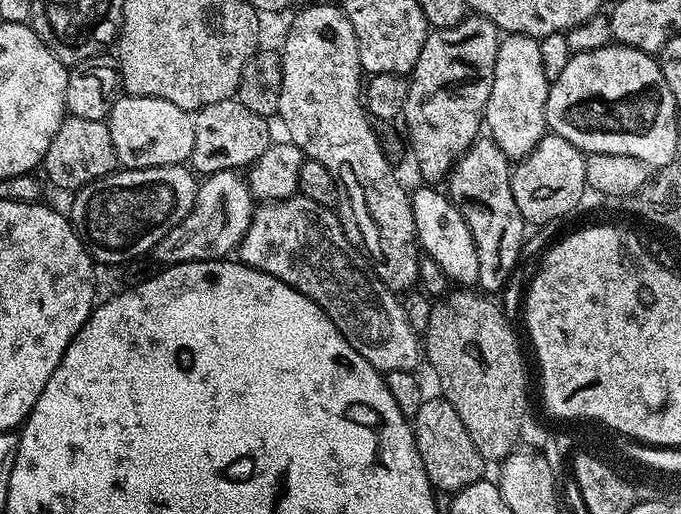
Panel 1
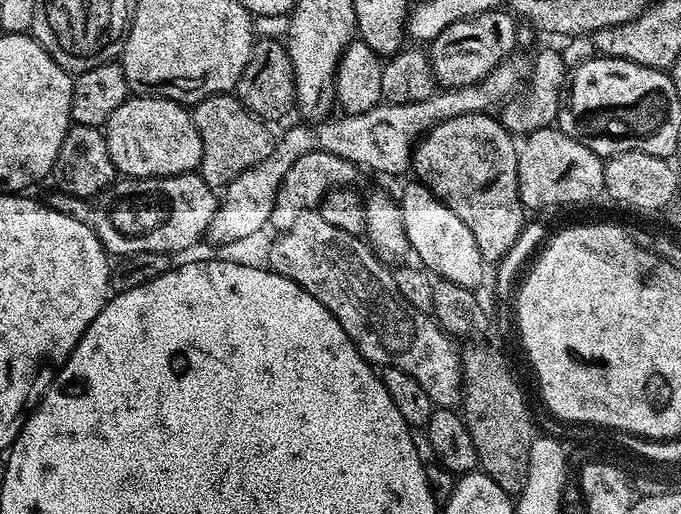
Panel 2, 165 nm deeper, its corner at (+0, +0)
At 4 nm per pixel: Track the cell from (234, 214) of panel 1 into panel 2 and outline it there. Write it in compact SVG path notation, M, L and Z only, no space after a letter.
M513 54L507 56L494 70L486 76L486 78L462 88L450 88L447 90L437 91L428 100L422 102L410 102L409 104L389 104L381 102L375 104L370 110L366 110L366 114L354 114L346 116L337 115L337 120L333 118L325 118L319 122L299 122L293 128L288 128L284 132L284 137L277 139L272 145L272 152L265 160L260 162L258 166L254 166L250 170L246 170L234 180L230 182L227 188L223 189L222 195L219 197L216 205L216 213L210 222L206 233L207 243L212 244L236 244L239 240L248 240L251 236L256 236L265 227L269 227L272 211L274 210L274 202L278 190L282 186L282 182L286 178L286 170L290 170L290 166L294 166L294 162L298 162L298 158L302 158L302 154L310 154L311 152L329 152L343 160L349 160L352 164L359 166L361 169L369 168L372 172L381 172L384 176L400 176L406 173L412 167L412 154L418 141L425 134L432 131L437 124L446 122L450 118L458 118L462 114L474 114L475 112L488 112L492 110L499 100L504 100L516 87L523 85L530 75L529 57Z

